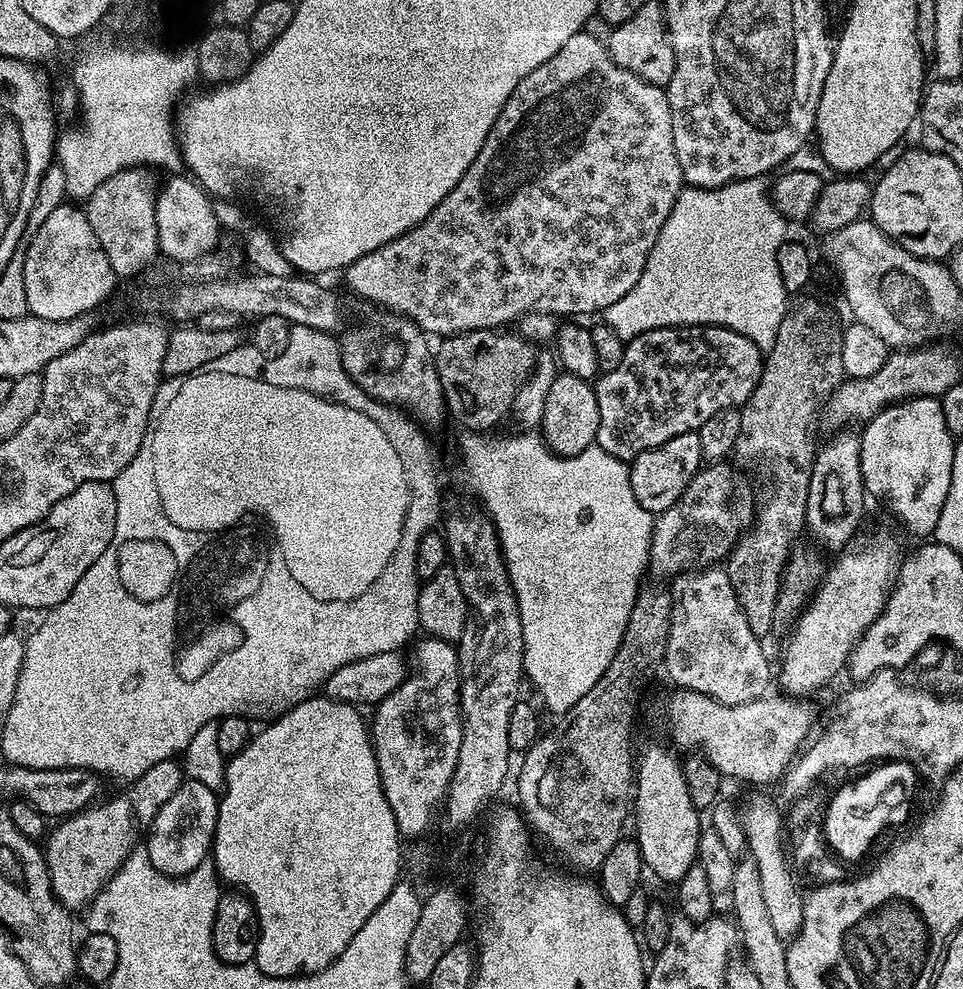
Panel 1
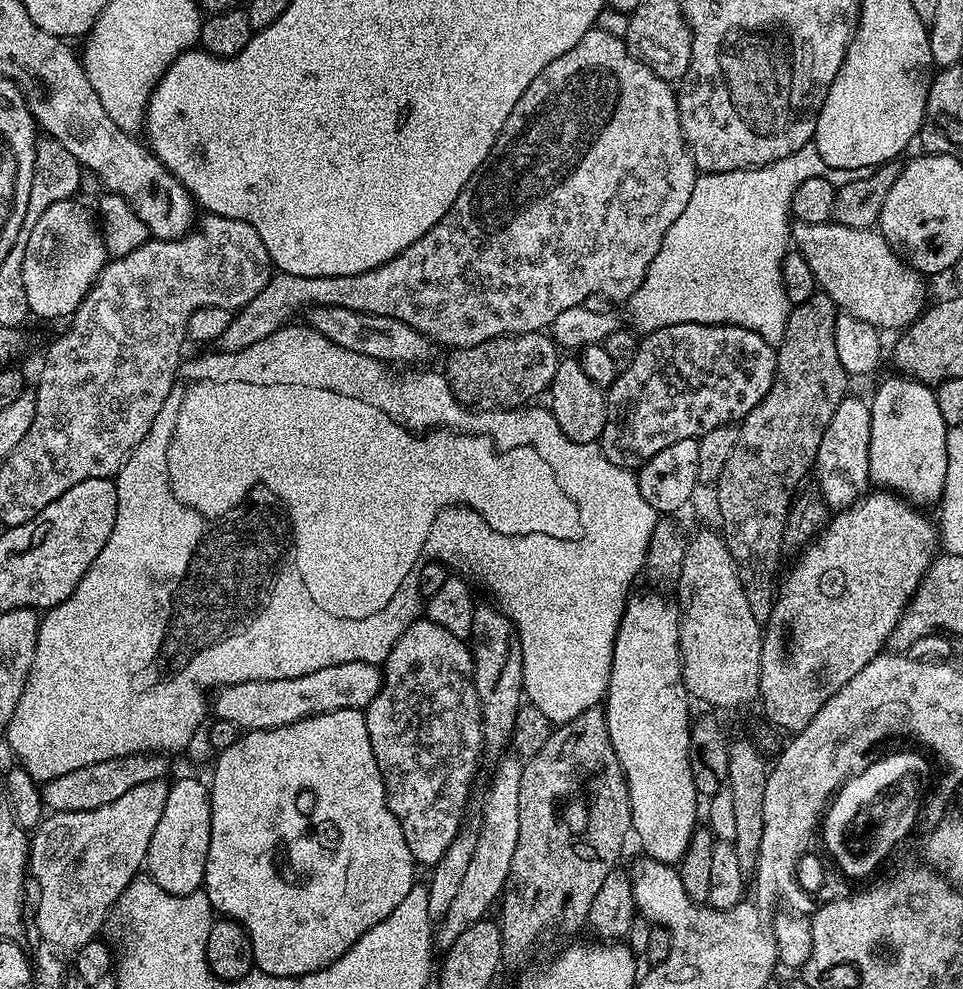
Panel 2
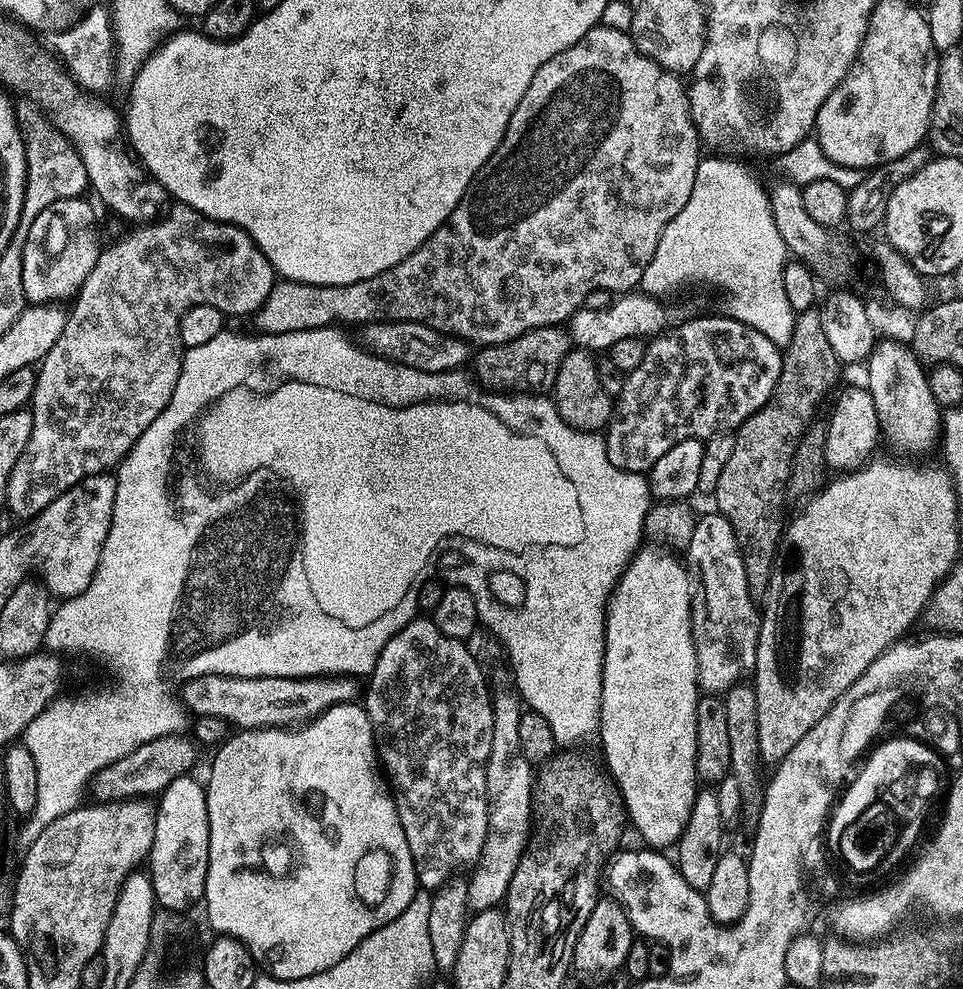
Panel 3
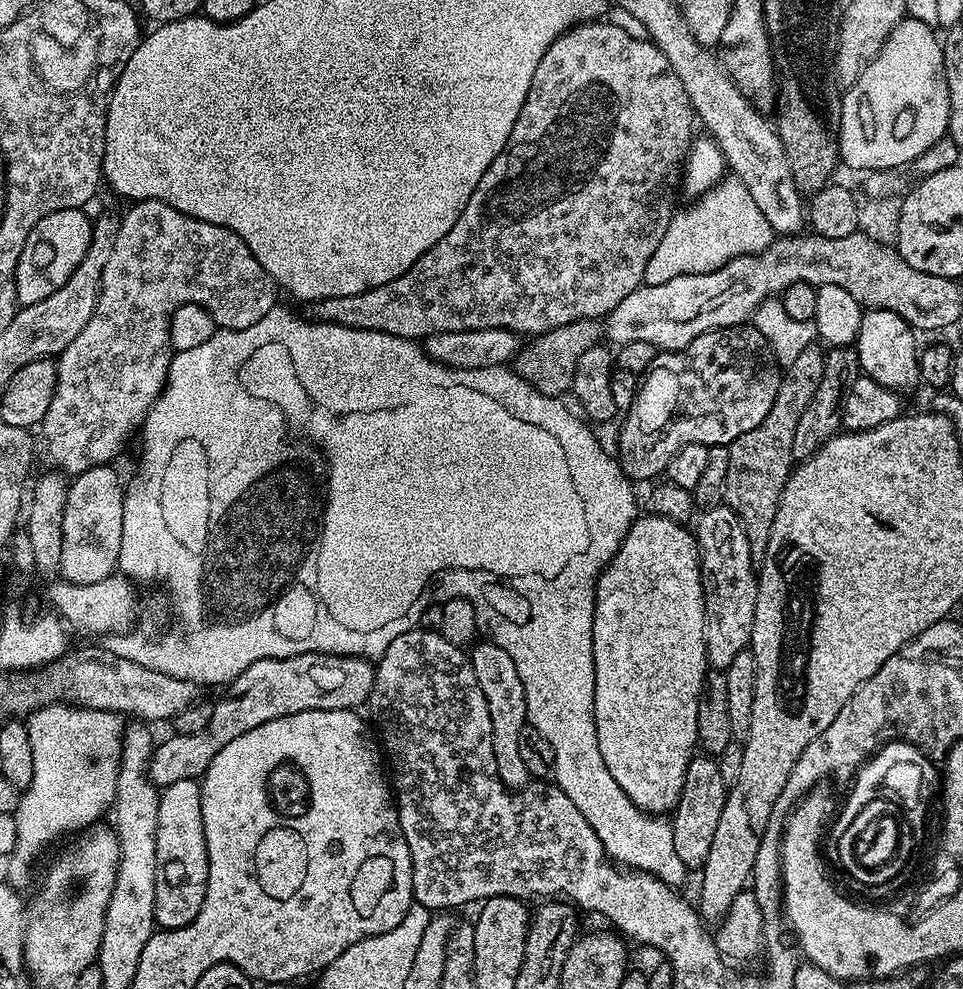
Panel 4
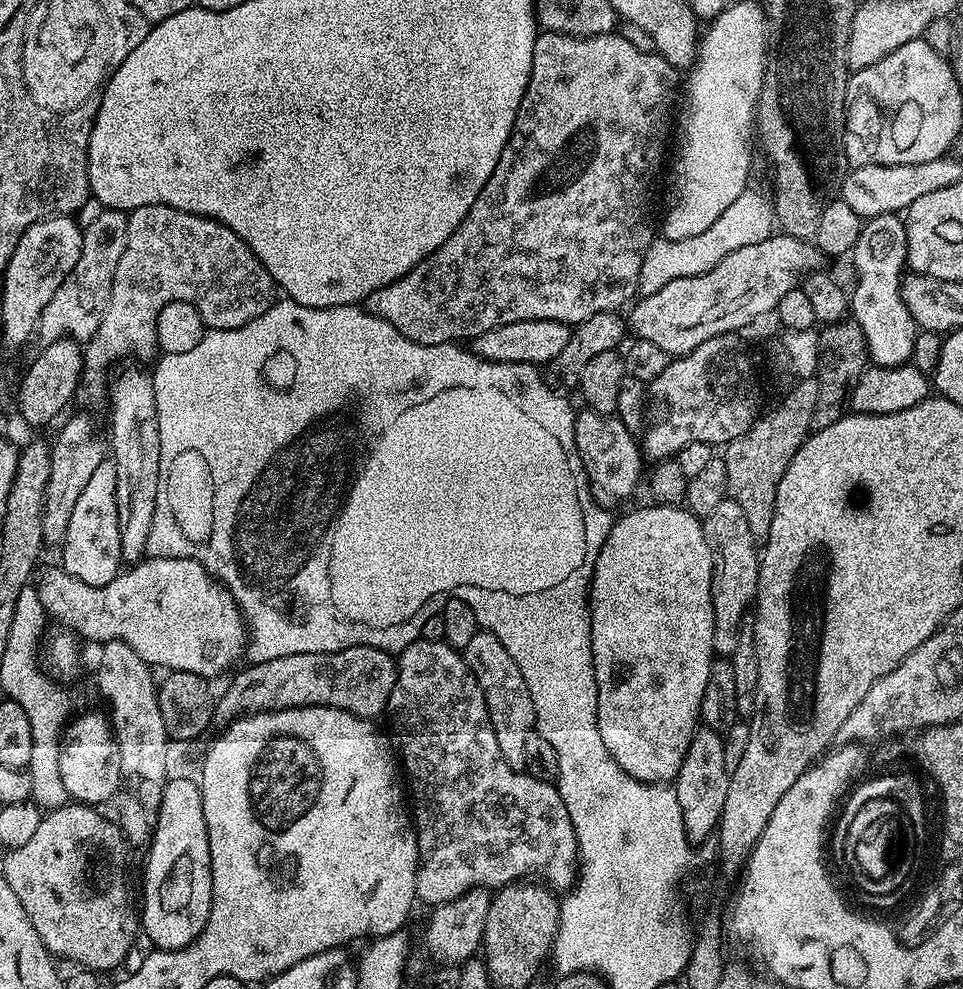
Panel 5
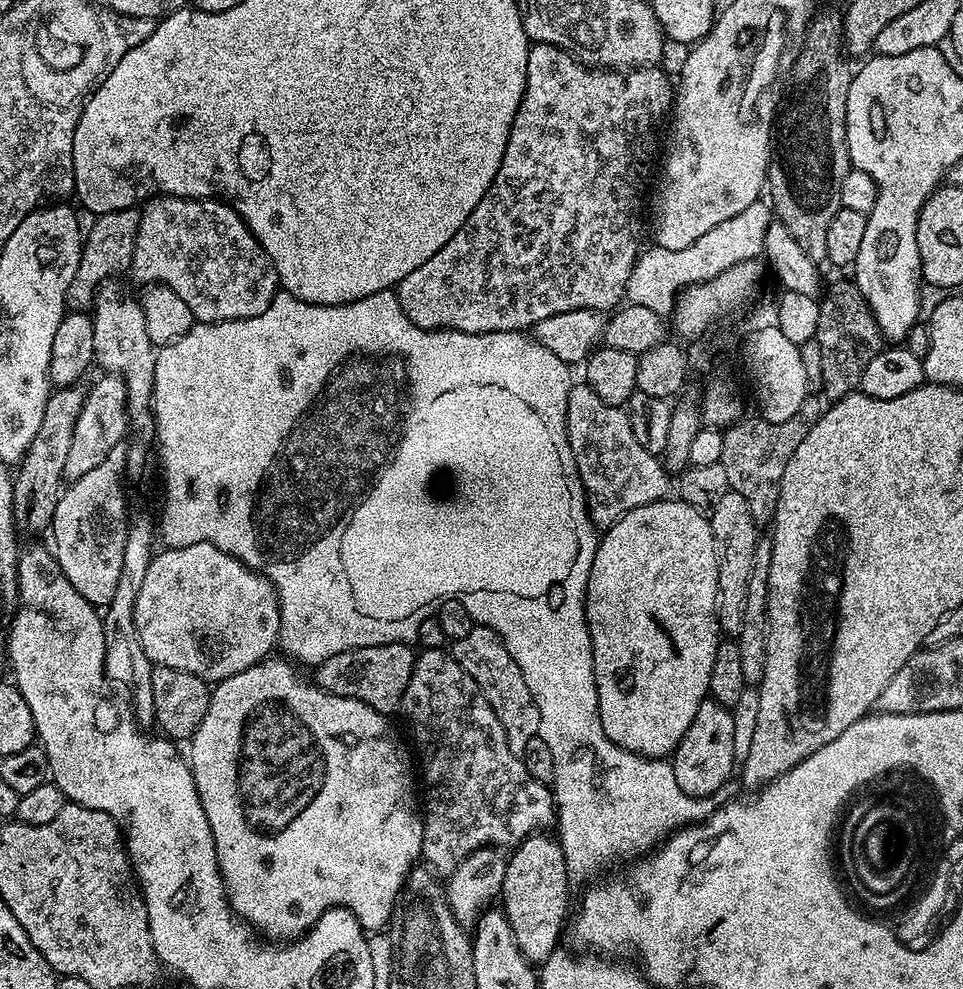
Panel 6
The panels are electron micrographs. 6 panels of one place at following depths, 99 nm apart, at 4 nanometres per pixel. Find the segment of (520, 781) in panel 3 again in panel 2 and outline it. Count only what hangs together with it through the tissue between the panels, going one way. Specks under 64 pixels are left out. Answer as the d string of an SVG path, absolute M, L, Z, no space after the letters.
M515 754L501 755L499 760L496 777L488 788L484 825L478 829L478 846L474 846L474 858L470 858L470 867L462 877L462 886L458 886L454 902L450 902L450 910L446 910L434 932L435 947L440 950L447 950L456 941L458 934L462 934L462 930L489 915L488 907L492 900L499 898L504 883L507 885L512 875L514 846L518 846L518 790L524 766L521 757Z

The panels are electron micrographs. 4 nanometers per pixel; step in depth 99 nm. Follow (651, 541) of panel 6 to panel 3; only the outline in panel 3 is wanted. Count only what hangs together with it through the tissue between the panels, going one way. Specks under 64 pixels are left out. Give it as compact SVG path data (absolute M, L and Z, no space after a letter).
M660 546L641 547L613 588L604 613L604 673L598 737L608 763L607 775L618 789L627 819L652 850L671 849L679 840L698 791L696 703L702 689L696 682L698 666L692 637L694 585L685 561L671 554L676 555Z

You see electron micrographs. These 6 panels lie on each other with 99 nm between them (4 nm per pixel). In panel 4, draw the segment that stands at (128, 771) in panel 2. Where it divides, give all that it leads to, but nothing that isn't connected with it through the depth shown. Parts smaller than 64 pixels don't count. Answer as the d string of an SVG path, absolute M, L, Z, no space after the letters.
M307 652L306 654L294 654L290 658L262 658L238 678L227 685L224 697L212 704L210 722L206 722L203 730L198 734L169 735L169 740L164 740L152 749L152 757L148 763L148 777L157 786L167 786L183 780L199 781L204 772L214 762L214 754L222 750L222 746L230 746L234 738L242 738L250 730L262 726L271 720L277 720L290 714L299 712L313 712L314 710L360 710L360 707L371 701L372 691L376 682L376 664L371 659L362 656L339 656L338 654L326 654L325 652Z

